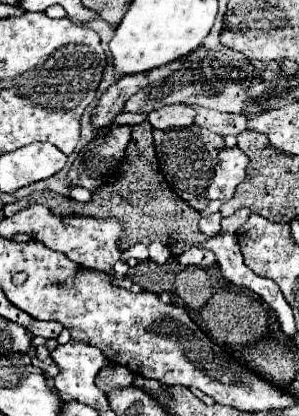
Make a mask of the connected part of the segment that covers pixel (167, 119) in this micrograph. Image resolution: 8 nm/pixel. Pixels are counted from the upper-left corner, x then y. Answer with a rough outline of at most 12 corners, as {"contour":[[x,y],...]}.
{"contour":[[163,106],[147,120],[153,128],[193,124],[195,110],[189,106]]}

